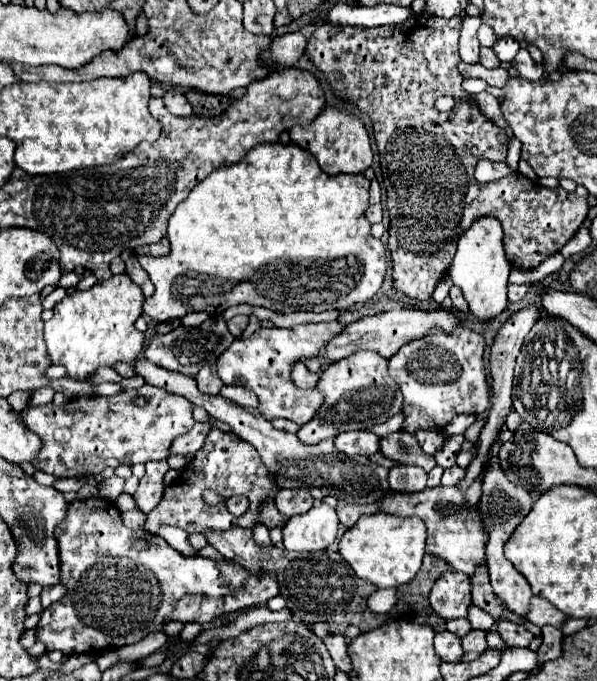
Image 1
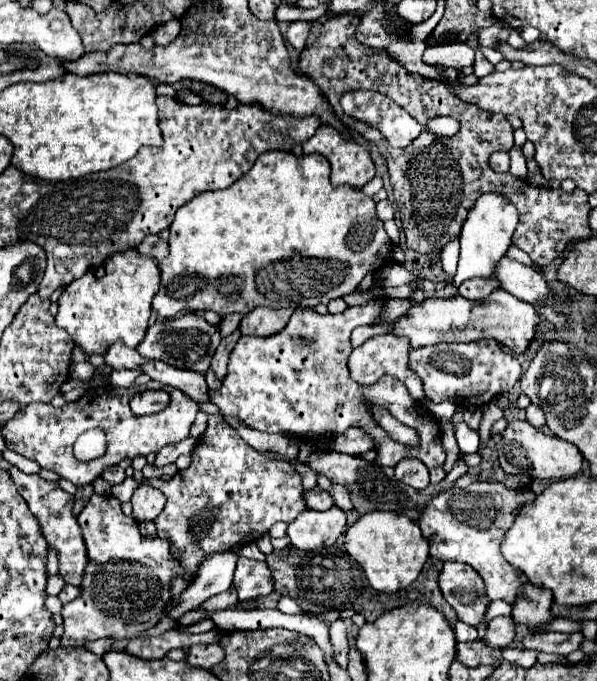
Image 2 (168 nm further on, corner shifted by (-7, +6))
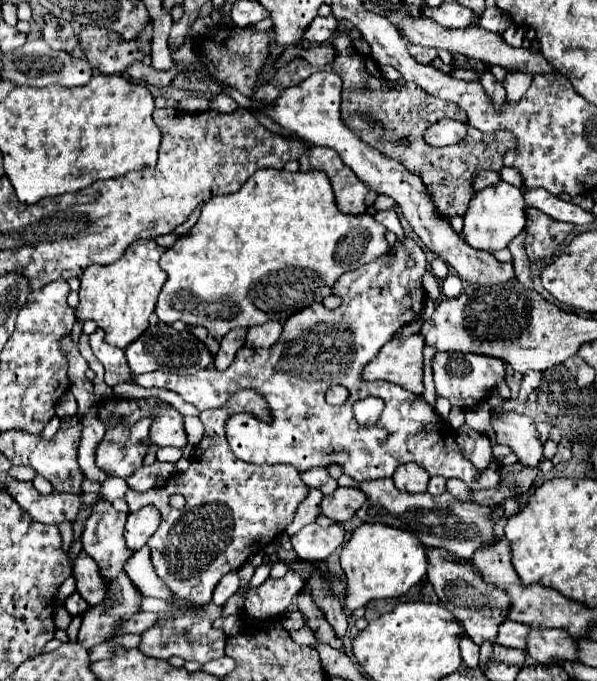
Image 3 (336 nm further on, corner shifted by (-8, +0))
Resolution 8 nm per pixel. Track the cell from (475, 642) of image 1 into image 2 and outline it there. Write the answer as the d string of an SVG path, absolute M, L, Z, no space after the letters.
M496 617L488 623L484 643L490 647L508 647L514 639L514 619L508 617Z

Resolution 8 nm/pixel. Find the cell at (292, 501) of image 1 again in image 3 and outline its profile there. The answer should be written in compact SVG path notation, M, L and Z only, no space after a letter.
M337 487L321 501L321 511L335 523L345 523L355 517L357 509L365 503L365 493L359 487Z

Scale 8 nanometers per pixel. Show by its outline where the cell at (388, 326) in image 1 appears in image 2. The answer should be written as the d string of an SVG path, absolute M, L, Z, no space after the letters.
M496 289L482 301L468 301L460 295L446 299L428 297L424 301L418 301L408 309L408 313L404 313L392 323L390 333L410 339L412 349L442 341L468 343L478 339L496 339L498 343L508 345L514 353L524 353L528 349L528 343L536 335L536 325L538 325L538 315L530 303L516 299L504 289Z

